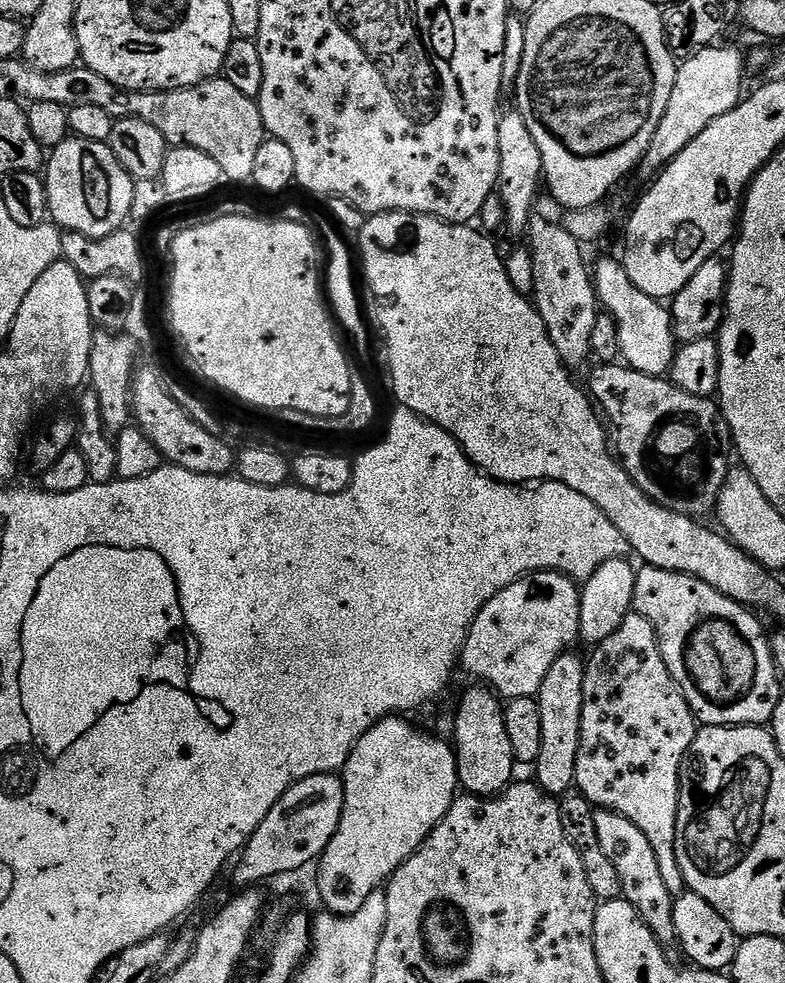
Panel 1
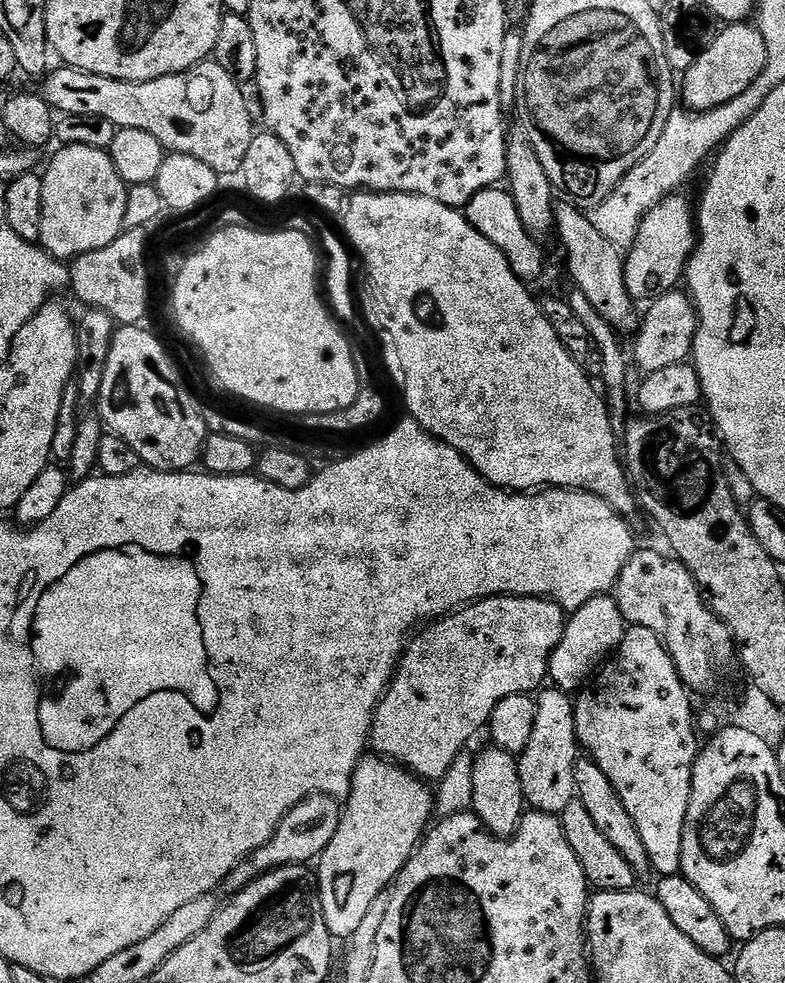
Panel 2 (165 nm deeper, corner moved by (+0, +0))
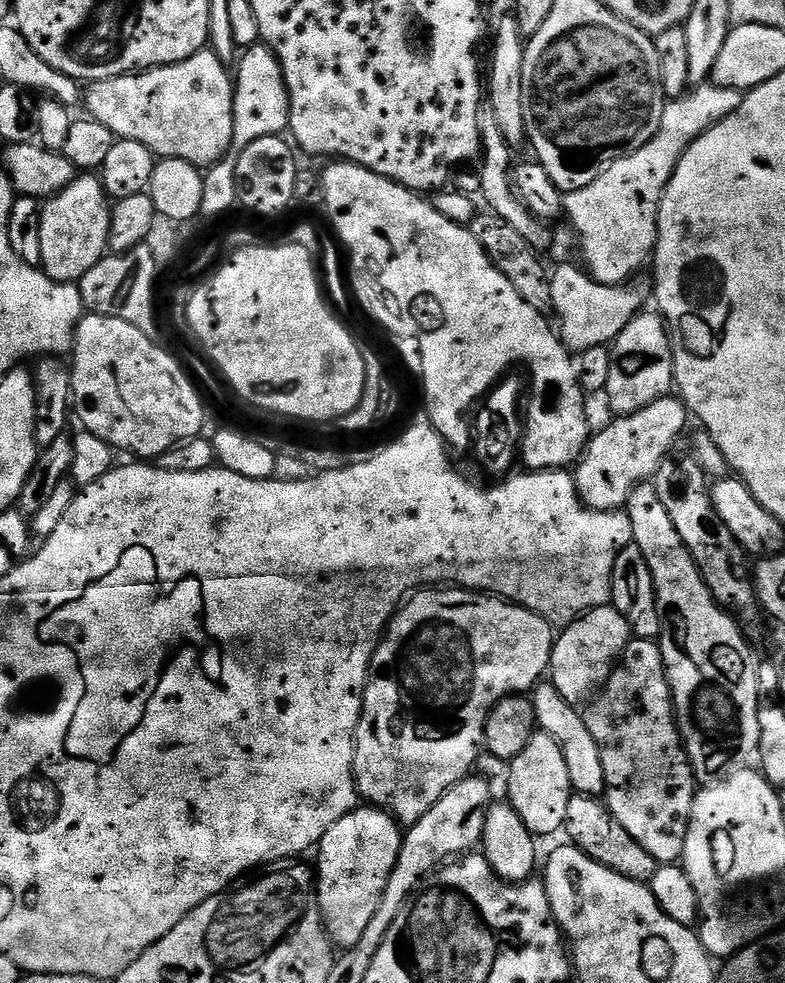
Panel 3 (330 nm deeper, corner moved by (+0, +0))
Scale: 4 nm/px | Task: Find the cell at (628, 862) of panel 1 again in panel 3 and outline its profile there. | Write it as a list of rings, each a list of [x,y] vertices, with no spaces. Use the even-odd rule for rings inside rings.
[[[541,682],[531,689],[530,699],[536,711],[539,731],[554,738],[562,750],[562,758],[566,758],[566,774],[570,774],[573,789],[586,796],[603,797],[606,792],[606,770],[602,770],[602,750],[598,750],[594,734],[590,734],[590,729],[586,727],[583,711],[573,701],[562,698],[550,682]]]

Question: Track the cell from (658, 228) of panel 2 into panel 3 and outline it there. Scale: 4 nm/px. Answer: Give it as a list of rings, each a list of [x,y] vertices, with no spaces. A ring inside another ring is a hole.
[[[572,262],[559,265],[557,272],[551,273],[552,312],[560,319],[558,335],[569,352],[581,354],[591,347],[611,345],[616,336],[626,327],[637,312],[645,307],[644,299],[650,292],[644,288],[620,288],[616,282],[593,280],[587,271],[578,269]]]

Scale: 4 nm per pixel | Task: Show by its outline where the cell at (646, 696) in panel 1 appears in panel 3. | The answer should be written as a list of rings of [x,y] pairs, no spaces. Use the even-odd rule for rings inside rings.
[[[632,638],[619,656],[608,681],[591,697],[589,708],[583,709],[586,727],[594,734],[598,750],[602,750],[602,770],[606,770],[606,803],[622,822],[626,834],[656,859],[657,865],[677,863],[684,855],[688,819],[698,791],[698,777],[680,740],[676,713],[672,710],[672,691],[664,669],[659,643],[652,638]]]

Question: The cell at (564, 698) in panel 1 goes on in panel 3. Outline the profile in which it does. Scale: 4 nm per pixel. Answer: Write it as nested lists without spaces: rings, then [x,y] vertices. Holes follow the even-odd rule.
[[[537,731],[522,750],[522,754],[512,759],[509,768],[512,769],[508,772],[506,800],[516,809],[529,832],[537,837],[548,836],[556,831],[559,833],[563,829],[566,806],[574,789],[570,774],[566,774],[566,758],[562,758],[558,742],[554,742],[554,738],[550,738],[545,732]]]

